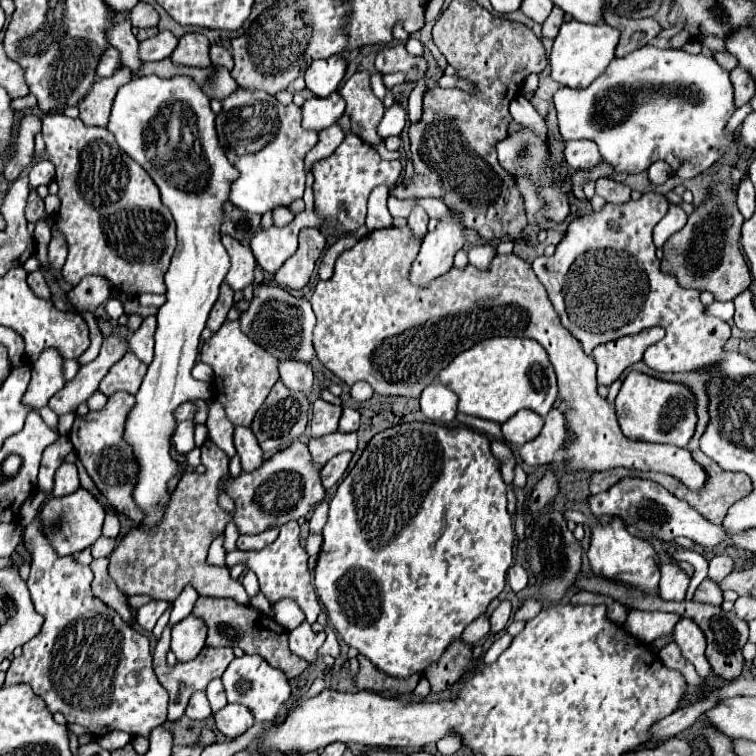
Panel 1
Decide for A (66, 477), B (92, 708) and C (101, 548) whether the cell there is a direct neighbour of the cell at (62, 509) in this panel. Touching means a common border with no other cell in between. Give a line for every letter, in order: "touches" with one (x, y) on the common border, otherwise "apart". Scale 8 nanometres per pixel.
A: touches (65, 495)
B: touches (49, 542)
C: touches (95, 541)

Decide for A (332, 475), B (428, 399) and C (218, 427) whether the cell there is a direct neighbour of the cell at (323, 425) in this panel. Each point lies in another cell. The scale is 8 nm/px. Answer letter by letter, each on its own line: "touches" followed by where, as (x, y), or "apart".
A: apart
B: apart
C: apart

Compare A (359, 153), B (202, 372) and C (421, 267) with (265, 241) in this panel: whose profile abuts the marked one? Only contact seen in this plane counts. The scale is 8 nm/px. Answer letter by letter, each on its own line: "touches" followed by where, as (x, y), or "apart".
A: touches (313, 199)
B: apart
C: apart

